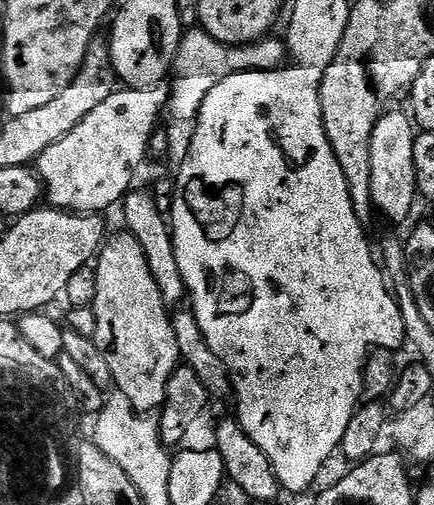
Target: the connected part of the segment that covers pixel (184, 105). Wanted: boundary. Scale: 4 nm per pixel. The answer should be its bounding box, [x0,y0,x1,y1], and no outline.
[169,26,285,121]

